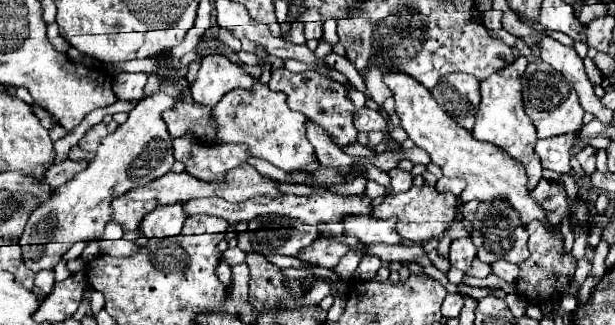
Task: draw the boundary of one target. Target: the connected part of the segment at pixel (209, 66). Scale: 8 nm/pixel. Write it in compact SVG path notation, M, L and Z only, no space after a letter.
M207 55L193 83L193 99L201 105L215 107L221 97L233 89L251 89L257 79L231 63L223 55Z

